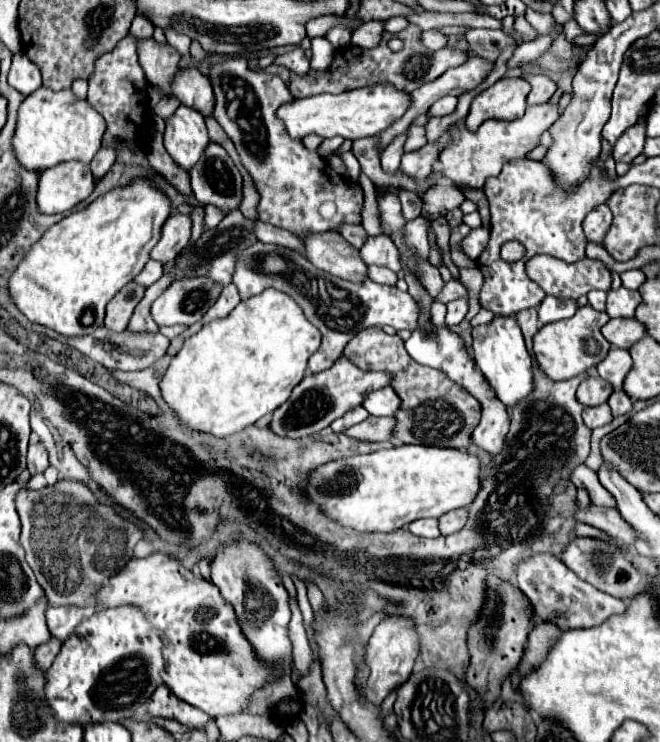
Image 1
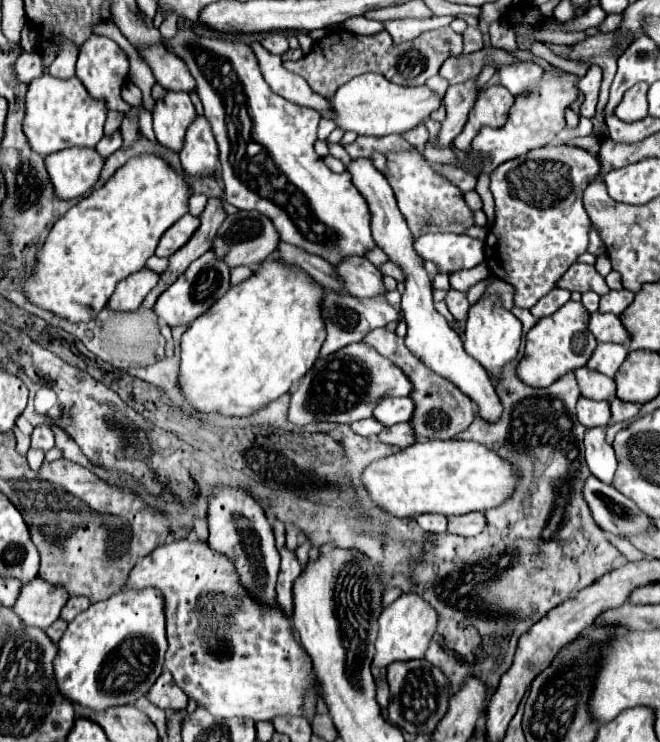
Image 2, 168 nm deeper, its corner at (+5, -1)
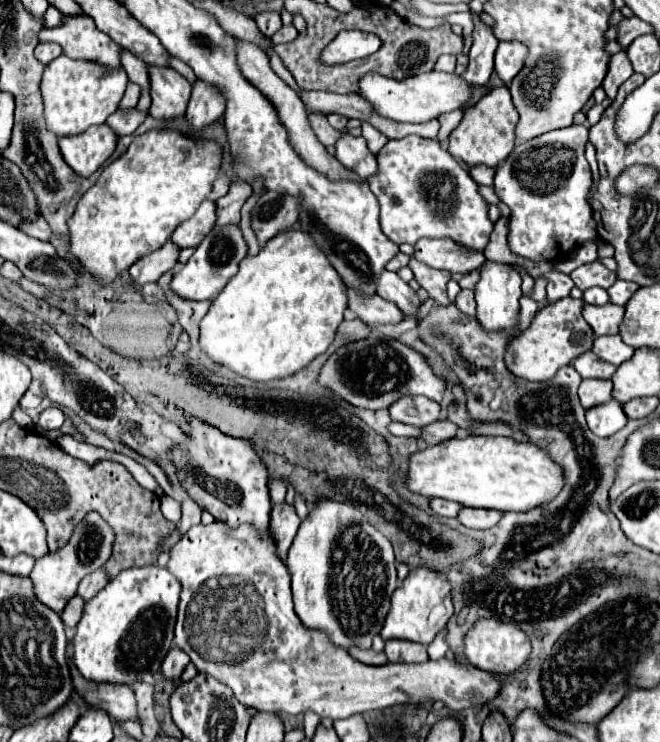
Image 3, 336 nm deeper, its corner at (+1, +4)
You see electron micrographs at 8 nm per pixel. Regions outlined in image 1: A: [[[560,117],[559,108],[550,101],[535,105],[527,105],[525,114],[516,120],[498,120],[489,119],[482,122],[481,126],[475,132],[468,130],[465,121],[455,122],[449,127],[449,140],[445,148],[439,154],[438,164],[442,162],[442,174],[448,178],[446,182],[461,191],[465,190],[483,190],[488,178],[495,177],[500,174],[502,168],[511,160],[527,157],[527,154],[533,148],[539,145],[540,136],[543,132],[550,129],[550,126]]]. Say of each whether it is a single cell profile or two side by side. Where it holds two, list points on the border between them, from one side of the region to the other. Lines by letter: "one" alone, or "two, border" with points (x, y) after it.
A: one

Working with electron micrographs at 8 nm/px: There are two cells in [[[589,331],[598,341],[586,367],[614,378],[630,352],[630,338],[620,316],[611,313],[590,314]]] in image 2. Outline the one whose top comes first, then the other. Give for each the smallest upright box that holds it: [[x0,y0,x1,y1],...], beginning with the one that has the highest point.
[[588,310,630,348],[586,342,630,378]]

